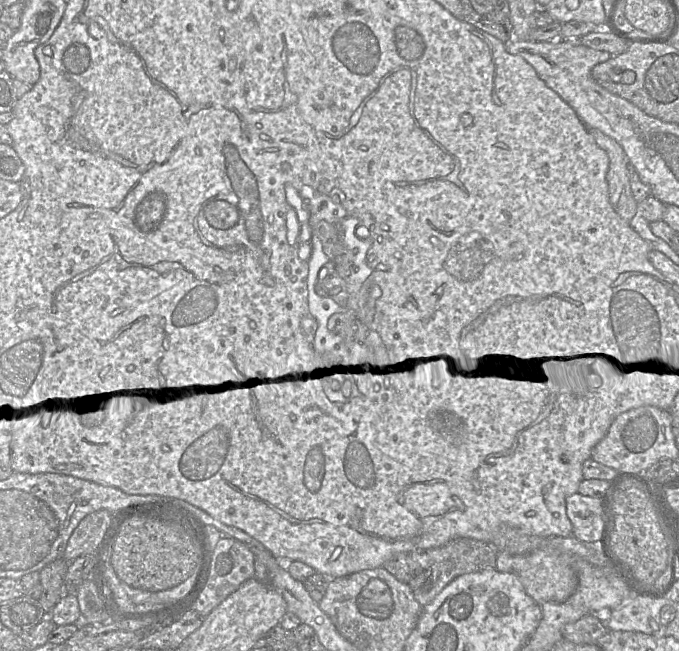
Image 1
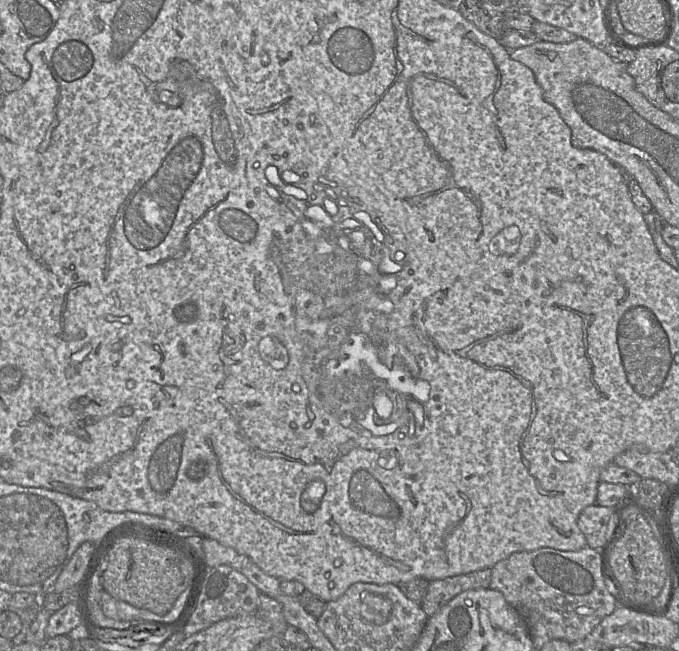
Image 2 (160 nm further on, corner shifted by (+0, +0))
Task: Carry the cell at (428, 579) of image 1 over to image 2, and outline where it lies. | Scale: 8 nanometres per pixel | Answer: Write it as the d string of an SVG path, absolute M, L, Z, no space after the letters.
M487 568L467 574L430 581L421 607L430 618L437 614L458 594L472 589L489 588L491 574L492 570Z

